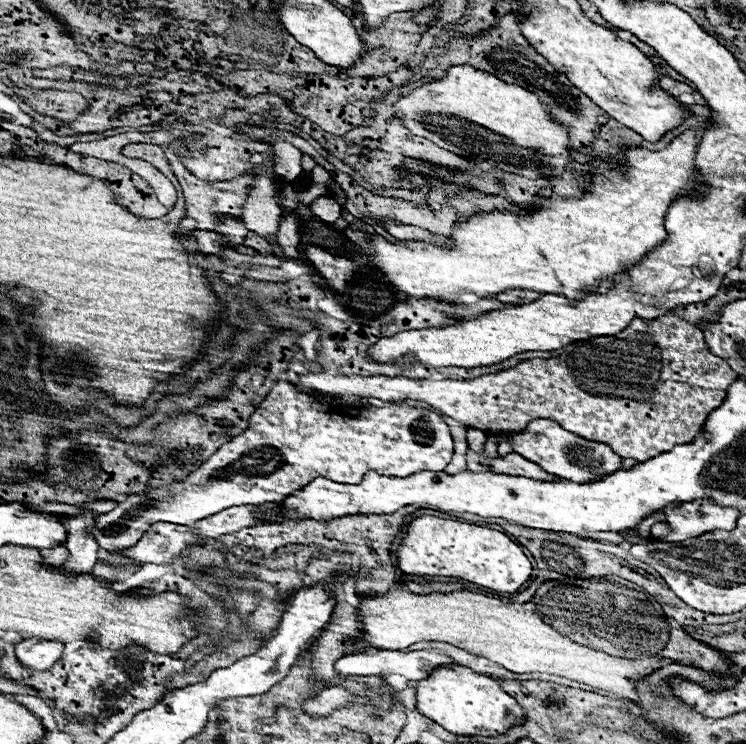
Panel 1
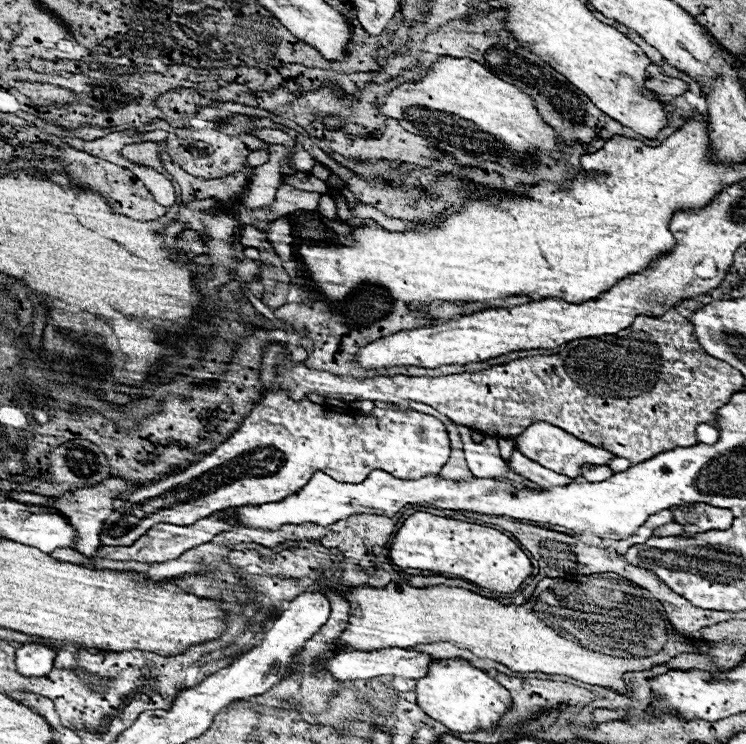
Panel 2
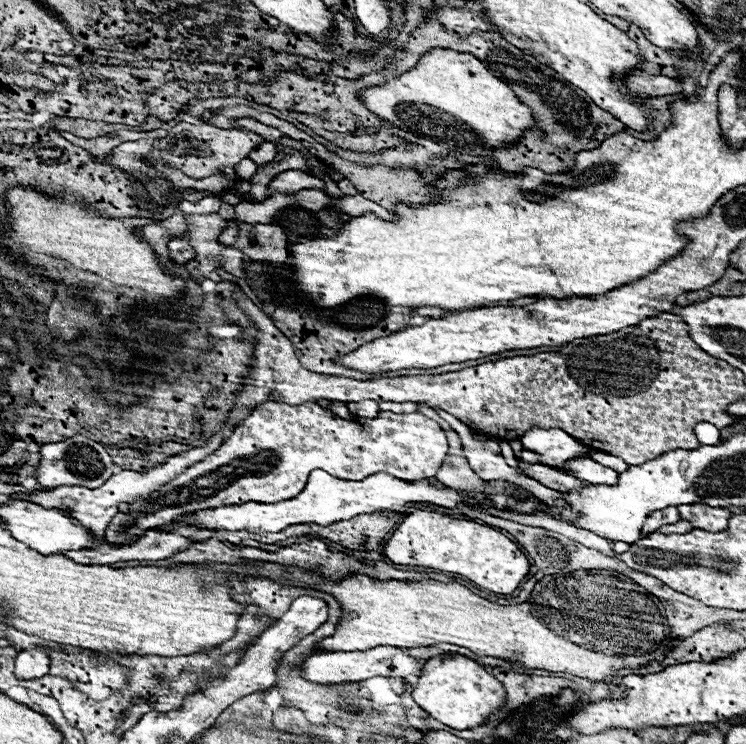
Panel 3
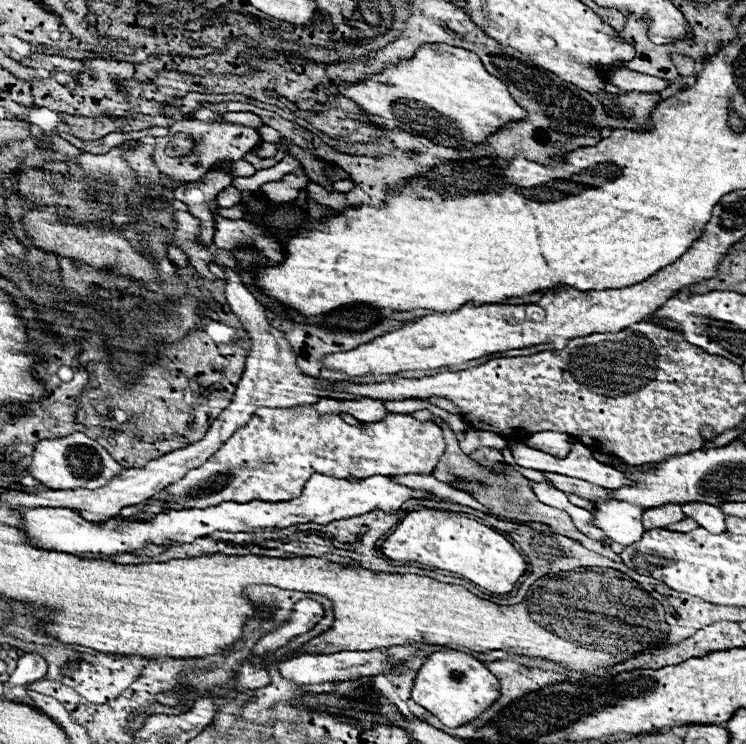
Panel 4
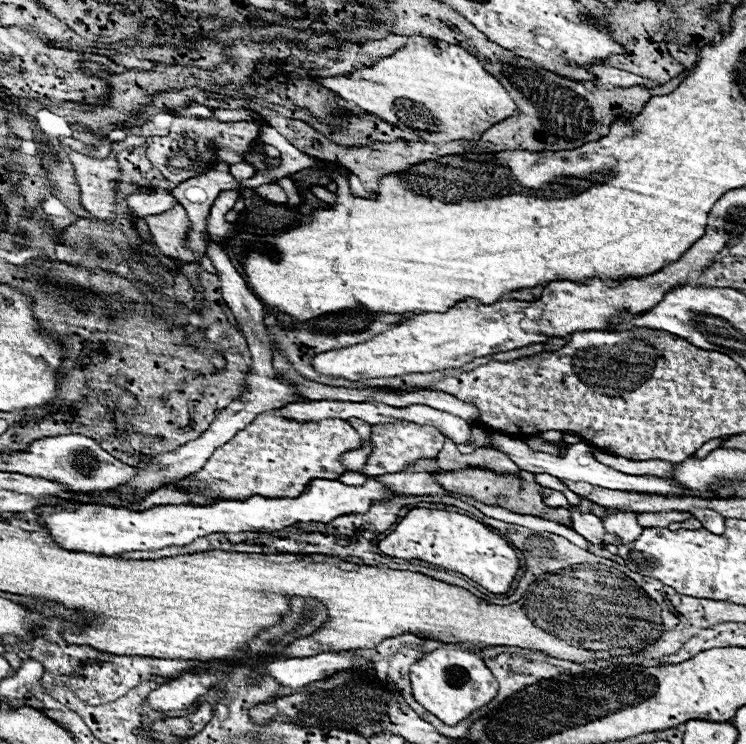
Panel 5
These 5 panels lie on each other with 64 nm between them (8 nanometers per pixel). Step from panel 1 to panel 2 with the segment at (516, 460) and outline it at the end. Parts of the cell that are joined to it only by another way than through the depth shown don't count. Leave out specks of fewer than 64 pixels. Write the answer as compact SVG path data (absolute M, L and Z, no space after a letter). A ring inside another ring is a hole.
M518 449L512 452L510 460L508 460L508 468L532 482L540 482L540 486L564 486L568 482L572 482L568 476L562 476L562 474L556 474L536 462L532 462L530 458L522 456Z

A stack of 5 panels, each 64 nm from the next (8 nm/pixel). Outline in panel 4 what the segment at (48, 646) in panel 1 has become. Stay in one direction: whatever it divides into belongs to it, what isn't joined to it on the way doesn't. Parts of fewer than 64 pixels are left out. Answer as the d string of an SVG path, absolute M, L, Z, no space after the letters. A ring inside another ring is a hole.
M26 652L18 658L16 670L10 674L10 682L4 686L4 692L8 692L12 686L26 686L30 682L42 680L48 672L48 664L40 654Z

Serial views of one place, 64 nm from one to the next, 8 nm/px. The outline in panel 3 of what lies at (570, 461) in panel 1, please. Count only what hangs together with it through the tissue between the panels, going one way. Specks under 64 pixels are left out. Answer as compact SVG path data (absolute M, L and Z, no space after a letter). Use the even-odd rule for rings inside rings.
M532 428L520 438L524 450L540 454L540 462L550 468L562 468L566 462L590 456L590 448L556 428Z

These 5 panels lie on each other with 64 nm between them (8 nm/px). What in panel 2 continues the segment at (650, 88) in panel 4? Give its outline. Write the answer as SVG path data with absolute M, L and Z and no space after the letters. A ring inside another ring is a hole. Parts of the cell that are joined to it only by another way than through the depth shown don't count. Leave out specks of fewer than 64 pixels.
M656 76L656 78L648 78L646 80L648 88L652 88L652 92L658 92L660 96L666 96L666 98L674 98L674 96L680 96L688 90L688 84L678 80L678 78L670 78L670 76Z

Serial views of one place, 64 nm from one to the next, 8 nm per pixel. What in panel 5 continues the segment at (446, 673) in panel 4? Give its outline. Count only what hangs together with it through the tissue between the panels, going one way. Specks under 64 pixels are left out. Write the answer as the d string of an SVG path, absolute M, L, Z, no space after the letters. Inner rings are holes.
M442 648L424 654L424 658L412 666L410 680L414 700L448 726L458 724L460 720L468 718L474 710L486 706L498 692L498 682L494 674L486 668L484 660L474 652L458 648Z

